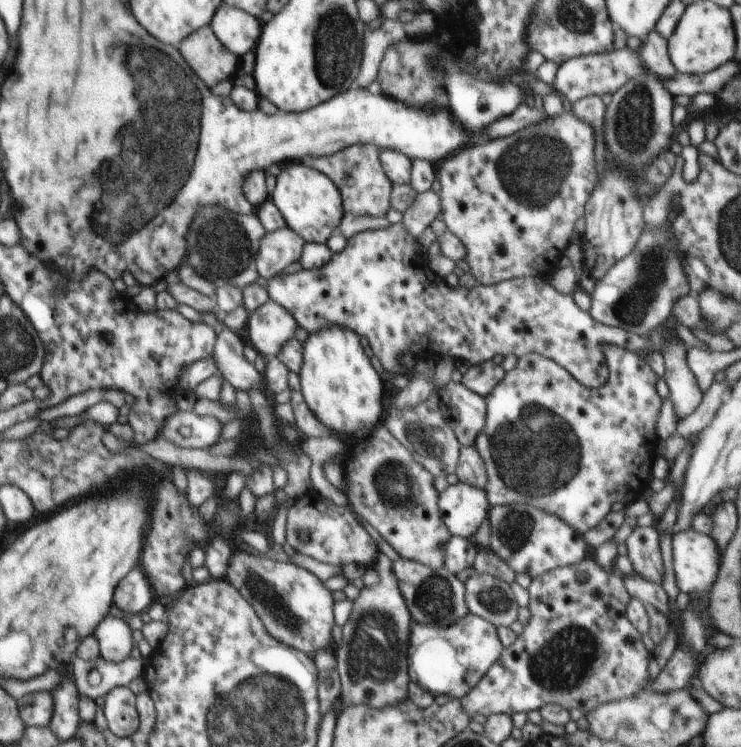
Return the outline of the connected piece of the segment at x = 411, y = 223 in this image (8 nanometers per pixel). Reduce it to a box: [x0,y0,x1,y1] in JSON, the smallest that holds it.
[402,189,441,238]

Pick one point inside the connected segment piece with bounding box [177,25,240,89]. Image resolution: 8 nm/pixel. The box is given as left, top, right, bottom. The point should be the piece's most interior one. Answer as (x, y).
(205, 53)

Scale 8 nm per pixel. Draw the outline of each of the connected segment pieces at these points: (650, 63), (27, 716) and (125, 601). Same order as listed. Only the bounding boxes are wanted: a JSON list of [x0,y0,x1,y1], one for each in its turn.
[[637,30,677,80],[17,691,53,727],[116,566,152,615]]

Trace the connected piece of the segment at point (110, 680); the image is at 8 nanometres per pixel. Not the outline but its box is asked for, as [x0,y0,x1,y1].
[70,656,143,701]

